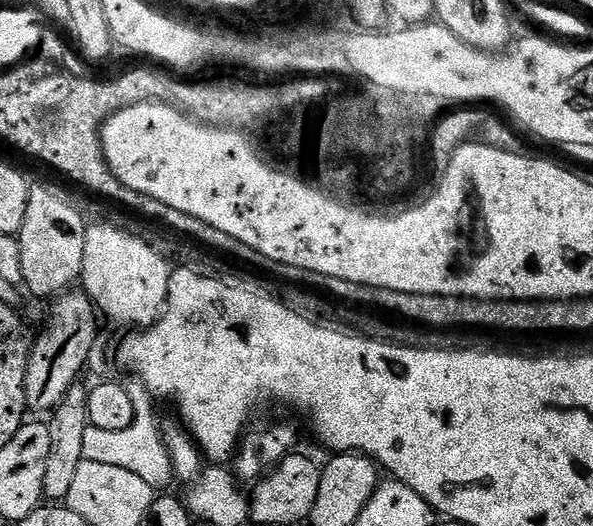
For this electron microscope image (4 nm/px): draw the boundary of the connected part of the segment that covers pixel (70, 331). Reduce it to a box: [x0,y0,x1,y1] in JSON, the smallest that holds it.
[26,289,101,413]

